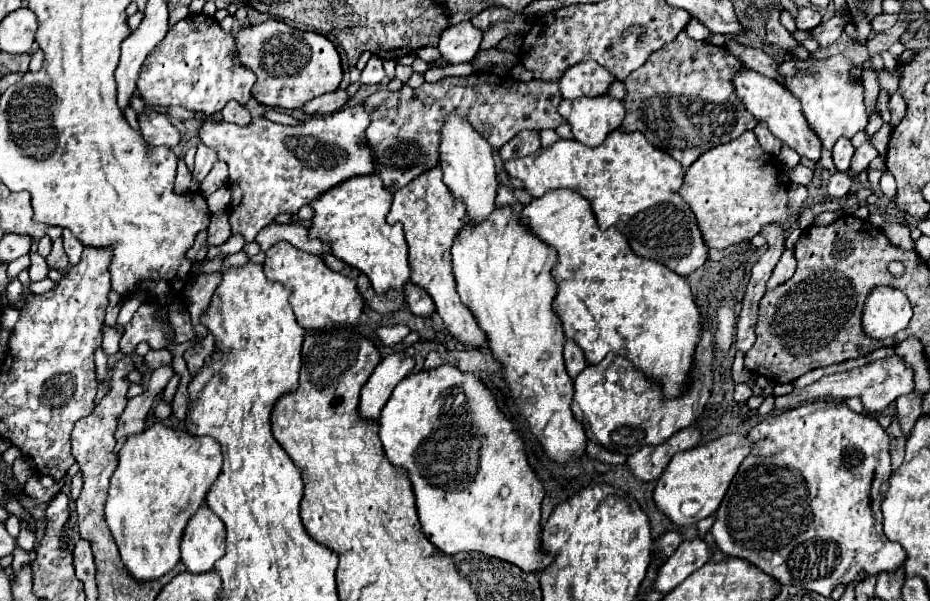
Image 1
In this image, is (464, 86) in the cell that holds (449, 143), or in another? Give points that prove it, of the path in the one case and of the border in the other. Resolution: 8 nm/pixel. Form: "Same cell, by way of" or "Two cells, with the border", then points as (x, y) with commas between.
Two cells, with the border (439, 166), (440, 130), (443, 126), (443, 119), (447, 115), (458, 113), (462, 118), (469, 120), (470, 124), (480, 135)

